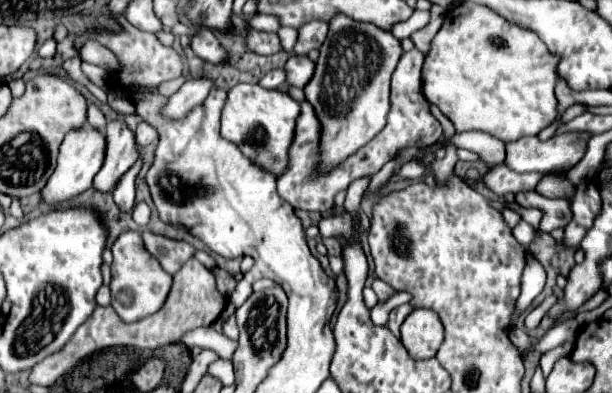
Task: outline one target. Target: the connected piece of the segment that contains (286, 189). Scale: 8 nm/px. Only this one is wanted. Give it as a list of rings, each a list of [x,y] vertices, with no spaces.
[[[410,50],[406,54],[402,54],[398,68],[394,70],[394,76],[391,78],[391,94],[390,94],[390,116],[388,116],[388,124],[386,128],[374,138],[370,140],[366,146],[362,146],[360,150],[356,150],[352,156],[348,156],[342,164],[338,164],[336,168],[332,168],[330,172],[322,174],[316,170],[316,162],[318,162],[318,144],[320,144],[320,134],[322,134],[322,126],[316,118],[314,108],[308,102],[302,102],[302,112],[298,116],[298,124],[296,124],[296,136],[294,136],[294,144],[290,148],[290,168],[286,170],[284,176],[280,176],[278,180],[278,194],[290,202],[294,208],[302,208],[302,210],[316,210],[316,212],[328,212],[332,210],[334,204],[334,196],[342,190],[346,190],[350,186],[350,182],[354,182],[356,178],[366,178],[366,176],[374,176],[376,172],[380,172],[380,168],[390,162],[400,150],[408,148],[408,146],[416,146],[416,142],[422,136],[430,136],[428,144],[436,142],[436,138],[442,136],[442,126],[440,122],[432,116],[430,112],[430,104],[422,94],[420,88],[420,72],[422,72],[422,62],[424,56],[420,50]]]

